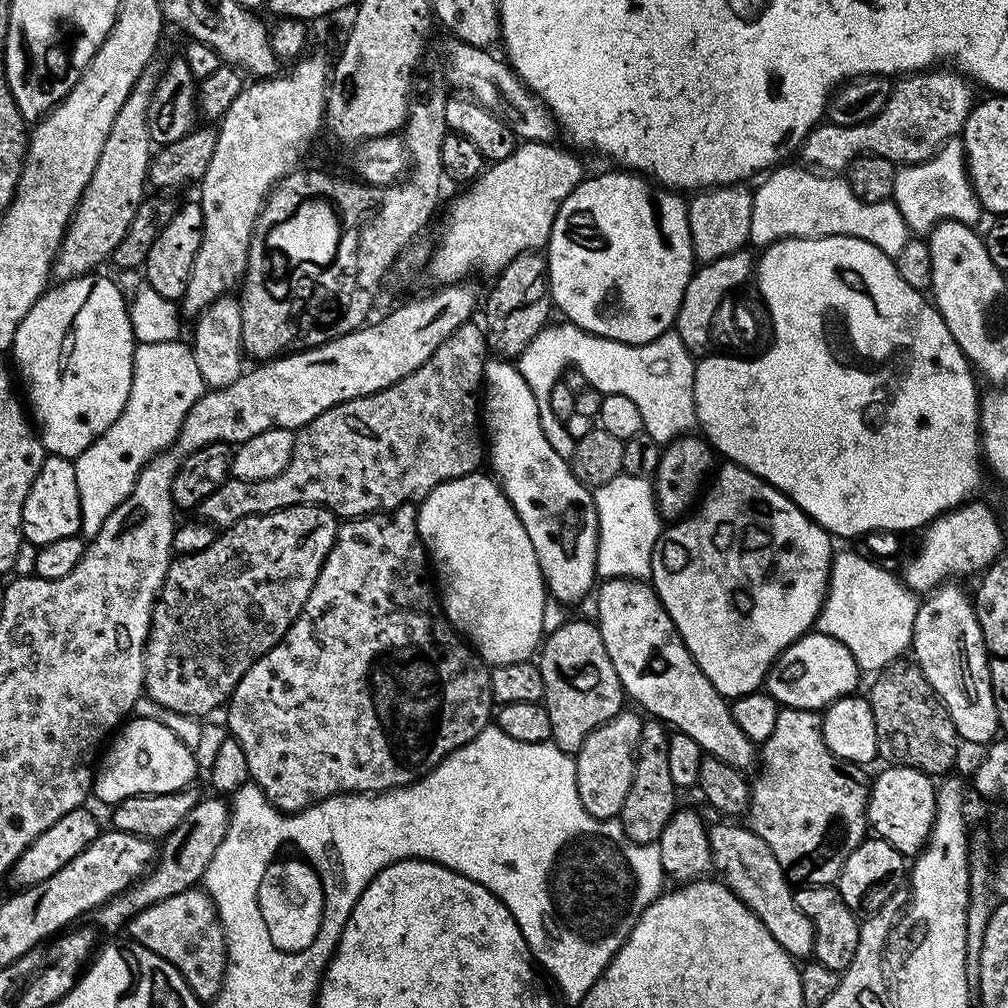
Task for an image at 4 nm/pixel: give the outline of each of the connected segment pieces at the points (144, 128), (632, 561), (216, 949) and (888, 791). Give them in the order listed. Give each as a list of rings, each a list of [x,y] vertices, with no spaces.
[[[147,64],[142,70],[126,102],[122,102],[122,110],[118,110],[114,126],[110,126],[110,134],[106,134],[106,146],[102,146],[98,166],[94,166],[94,174],[90,174],[90,182],[74,210],[52,264],[53,281],[63,282],[95,273],[99,269],[96,267],[111,257],[118,242],[126,238],[126,230],[130,230],[130,222],[134,222],[138,206],[146,199],[144,188],[149,187],[148,164],[154,155],[148,111],[156,83],[160,81],[162,68],[158,64]]]
[[[620,473],[593,489],[592,493],[599,520],[597,575],[604,580],[614,577],[649,579],[653,548],[662,531],[662,517],[656,509],[653,483],[647,477]]]
[[[203,887],[186,889],[184,893],[146,906],[129,921],[126,932],[132,935],[129,936],[131,943],[146,946],[146,950],[170,962],[201,1002],[215,1000],[218,990],[222,990],[228,961],[226,938],[214,902]]]
[[[888,766],[870,784],[868,793],[868,827],[879,839],[890,842],[905,858],[920,855],[928,836],[932,833],[932,823],[936,817],[936,789],[933,777],[916,768]]]

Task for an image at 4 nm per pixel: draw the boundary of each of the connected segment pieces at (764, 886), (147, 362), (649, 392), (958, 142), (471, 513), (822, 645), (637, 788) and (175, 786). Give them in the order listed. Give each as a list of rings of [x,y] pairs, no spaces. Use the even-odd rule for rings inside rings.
[[[736,822],[720,823],[724,824],[715,825],[713,823],[708,829],[708,841],[712,847],[712,863],[715,871],[721,872],[719,875],[722,877],[723,883],[727,884],[731,892],[760,919],[762,926],[766,926],[766,930],[770,930],[774,942],[778,942],[778,946],[782,946],[782,950],[786,950],[788,955],[797,961],[807,961],[814,950],[814,926],[810,922],[810,918],[806,918],[806,914],[802,914],[802,910],[798,910],[798,906],[794,902],[793,885],[790,883],[788,875],[782,870],[782,866],[778,866],[778,858],[774,858],[770,846],[766,846],[766,842],[762,842],[760,835],[753,832],[751,828],[747,826],[739,828],[736,825],[739,823]]]
[[[179,339],[170,342],[150,342],[149,344],[137,344],[136,352],[132,355],[132,381],[130,382],[130,394],[126,398],[126,406],[122,410],[120,419],[116,421],[113,427],[106,429],[94,442],[90,442],[90,446],[86,446],[86,450],[82,450],[82,454],[74,457],[74,478],[78,478],[78,498],[80,499],[80,532],[85,537],[91,538],[98,534],[98,530],[102,530],[102,522],[106,522],[106,518],[110,518],[110,514],[114,514],[114,510],[124,501],[130,494],[130,490],[134,490],[134,482],[138,478],[138,474],[146,466],[146,462],[150,462],[162,450],[162,444],[156,441],[156,432],[152,428],[139,428],[132,420],[164,420],[164,444],[171,446],[176,443],[176,436],[180,433],[186,414],[194,406],[194,402],[198,402],[198,398],[204,395],[206,385],[202,378],[202,370],[198,370],[198,362],[194,362],[194,354],[191,347],[187,343],[180,344]]]
[[[571,322],[559,323],[549,323],[534,338],[534,342],[522,350],[518,367],[522,378],[526,378],[526,386],[534,390],[542,434],[546,434],[546,442],[550,442],[550,446],[554,446],[564,460],[571,461],[576,440],[568,433],[569,425],[554,418],[550,410],[550,390],[561,383],[563,376],[560,375],[567,368],[573,368],[590,387],[597,388],[597,393],[617,392],[626,394],[626,398],[634,398],[644,419],[644,431],[662,446],[671,444],[679,436],[689,435],[697,427],[694,402],[697,361],[686,350],[675,330],[663,332],[648,344],[623,344],[596,336]]]
[[[963,139],[947,140],[935,154],[921,164],[897,167],[892,200],[912,234],[927,234],[944,220],[975,225],[976,219],[982,215],[982,209],[980,200],[972,189],[972,180],[968,177]]]
[[[477,470],[469,476],[448,480],[438,485],[426,499],[419,501],[416,513],[418,534],[434,569],[438,596],[448,623],[484,659],[484,663],[495,666],[532,660],[544,636],[542,612],[546,601],[546,585],[534,554],[534,546],[530,546],[526,526],[522,526],[514,506],[500,489],[499,483],[491,475],[483,476],[482,473]]]
[[[819,630],[809,631],[806,636],[799,636],[793,644],[786,646],[782,654],[770,666],[766,677],[766,691],[776,699],[777,705],[785,708],[811,708],[823,710],[833,704],[838,698],[851,696],[857,691],[862,671],[856,664],[854,656],[840,641]]]
[[[655,718],[644,720],[636,747],[634,782],[630,782],[630,794],[626,794],[626,802],[622,802],[618,817],[626,838],[639,844],[655,844],[660,839],[662,830],[666,830],[666,822],[678,810],[678,789],[674,786],[674,778],[670,778],[670,765],[666,759],[669,735],[669,729],[661,721]]]
[[[129,719],[111,737],[107,748],[99,757],[98,767],[94,772],[94,796],[105,806],[117,804],[131,796],[176,792],[179,788],[189,787],[195,781],[192,779],[198,775],[192,750],[161,722]]]

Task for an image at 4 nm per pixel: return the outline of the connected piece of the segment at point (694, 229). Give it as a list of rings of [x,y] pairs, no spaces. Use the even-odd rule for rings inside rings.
[[[722,184],[714,188],[706,188],[695,193],[693,200],[687,201],[688,225],[690,226],[690,242],[692,255],[700,264],[709,264],[718,258],[726,258],[726,254],[741,251],[749,243],[750,210],[752,209],[752,192],[740,184]]]

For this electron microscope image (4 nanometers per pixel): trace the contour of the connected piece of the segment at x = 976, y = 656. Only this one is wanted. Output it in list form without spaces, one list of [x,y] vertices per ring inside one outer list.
[[[945,582],[919,601],[910,652],[926,682],[930,682],[946,706],[961,741],[965,745],[987,746],[997,739],[1001,731],[988,669],[988,651],[973,601],[969,593],[967,596],[956,584],[959,583]]]

